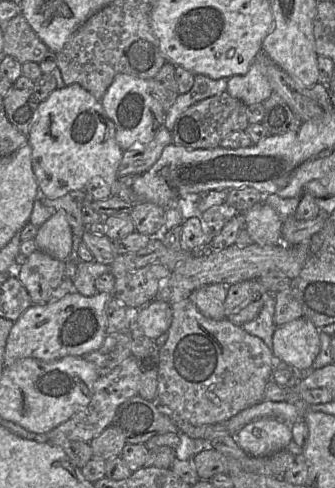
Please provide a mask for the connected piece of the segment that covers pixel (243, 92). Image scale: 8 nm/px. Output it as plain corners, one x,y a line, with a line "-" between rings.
255,60
245,75
229,78
226,92
246,106
250,106
263,103
271,96
273,90
262,73
259,63

